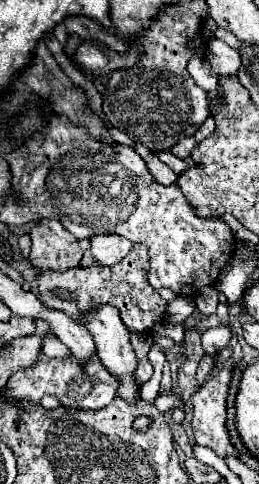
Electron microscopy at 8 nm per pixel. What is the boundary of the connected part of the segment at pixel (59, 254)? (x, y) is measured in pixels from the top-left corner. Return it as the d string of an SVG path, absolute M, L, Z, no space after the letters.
M42 219L30 229L32 253L30 263L38 269L68 271L80 265L82 251L76 245L76 237L64 229L56 219Z

